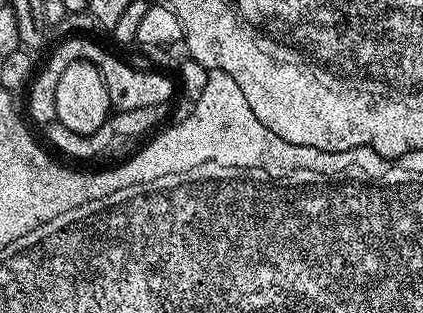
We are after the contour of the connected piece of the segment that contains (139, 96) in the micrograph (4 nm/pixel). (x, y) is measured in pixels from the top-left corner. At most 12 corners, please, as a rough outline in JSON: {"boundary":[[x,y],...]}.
{"boundary":[[67,36],[26,91],[30,121],[51,125],[57,80],[74,62],[101,72],[112,111],[167,106],[177,86],[87,36]]}

